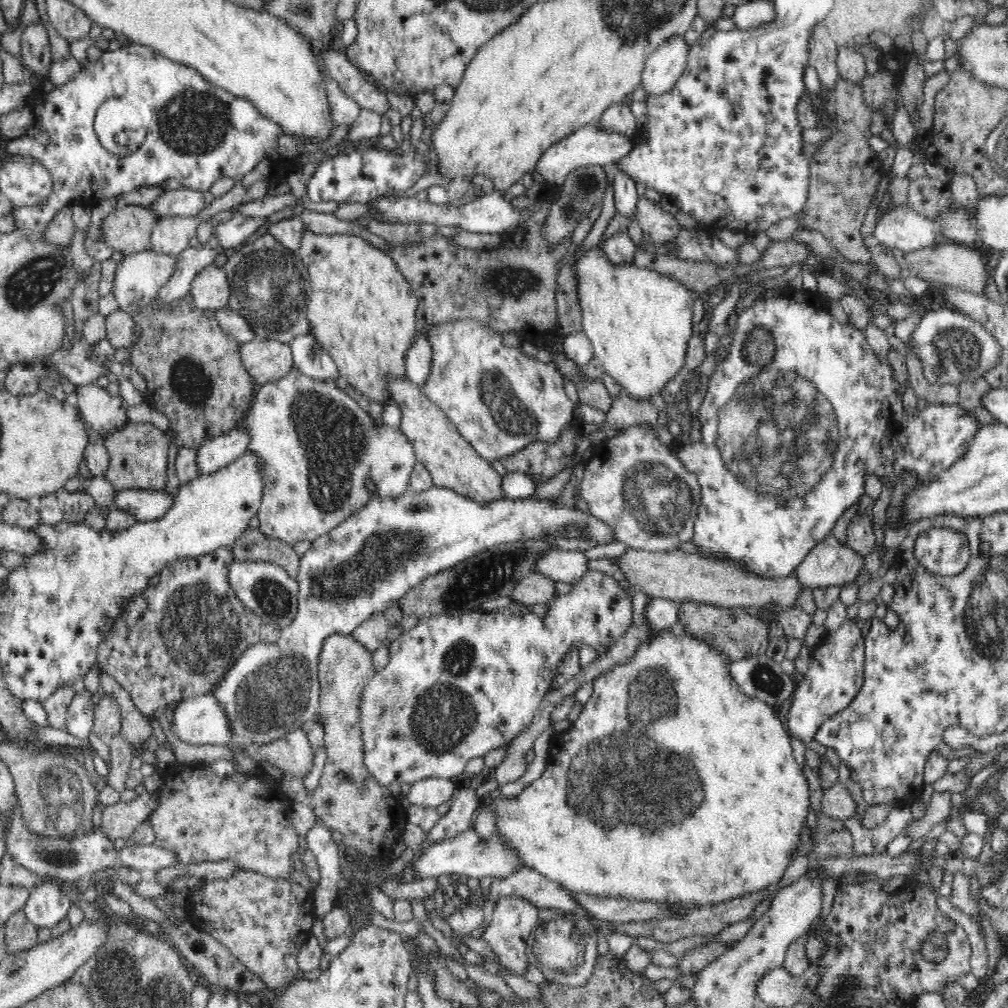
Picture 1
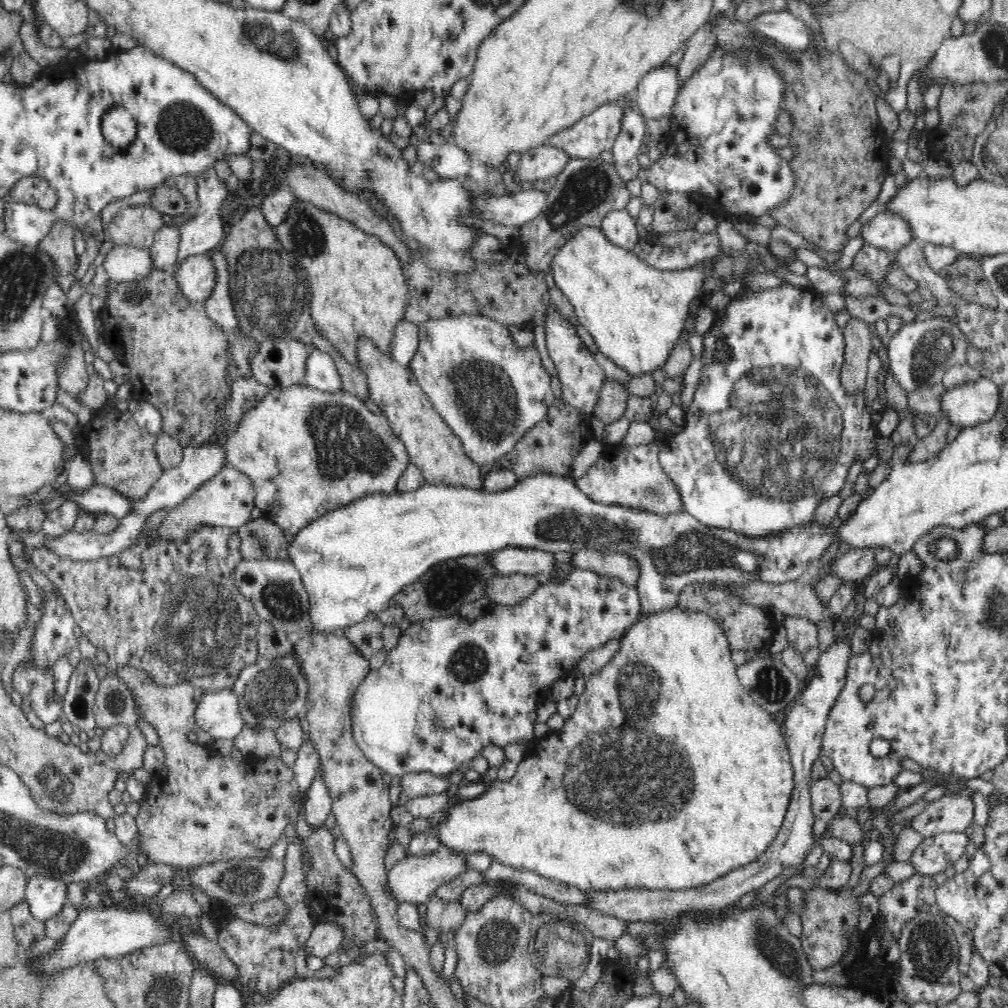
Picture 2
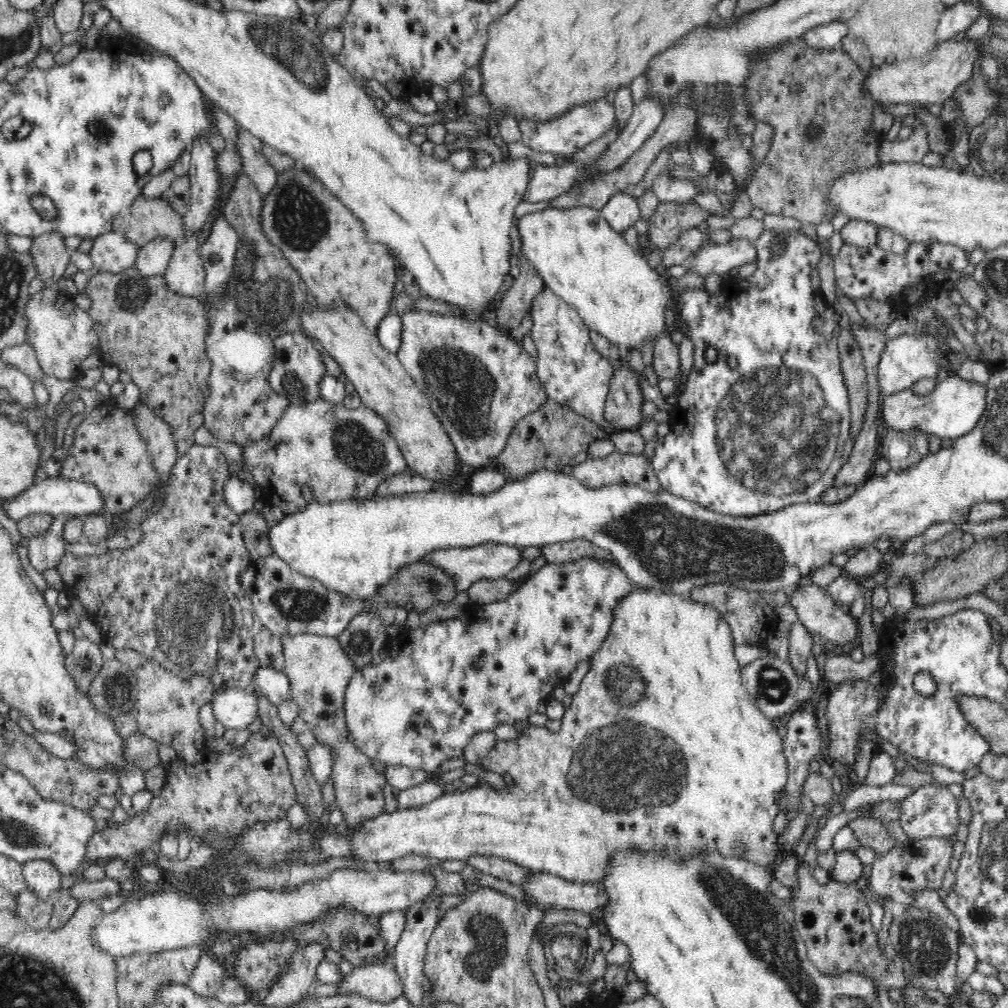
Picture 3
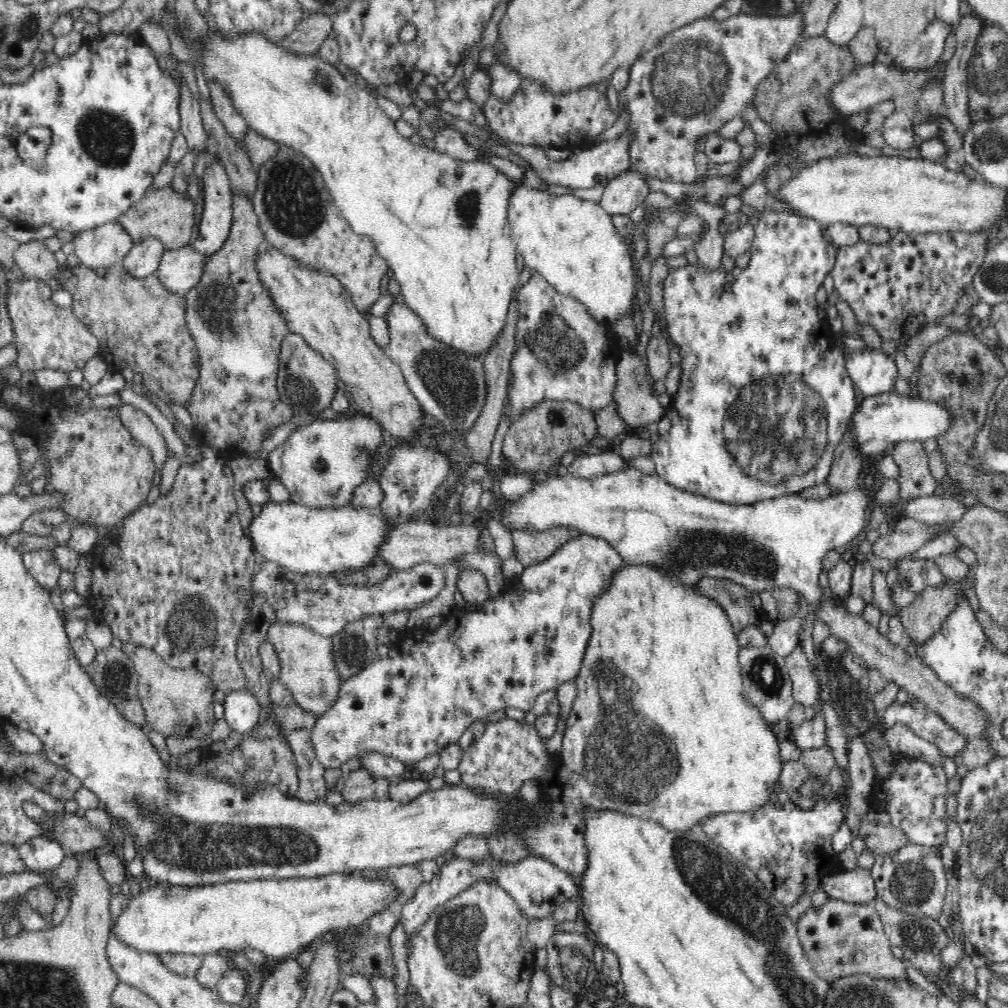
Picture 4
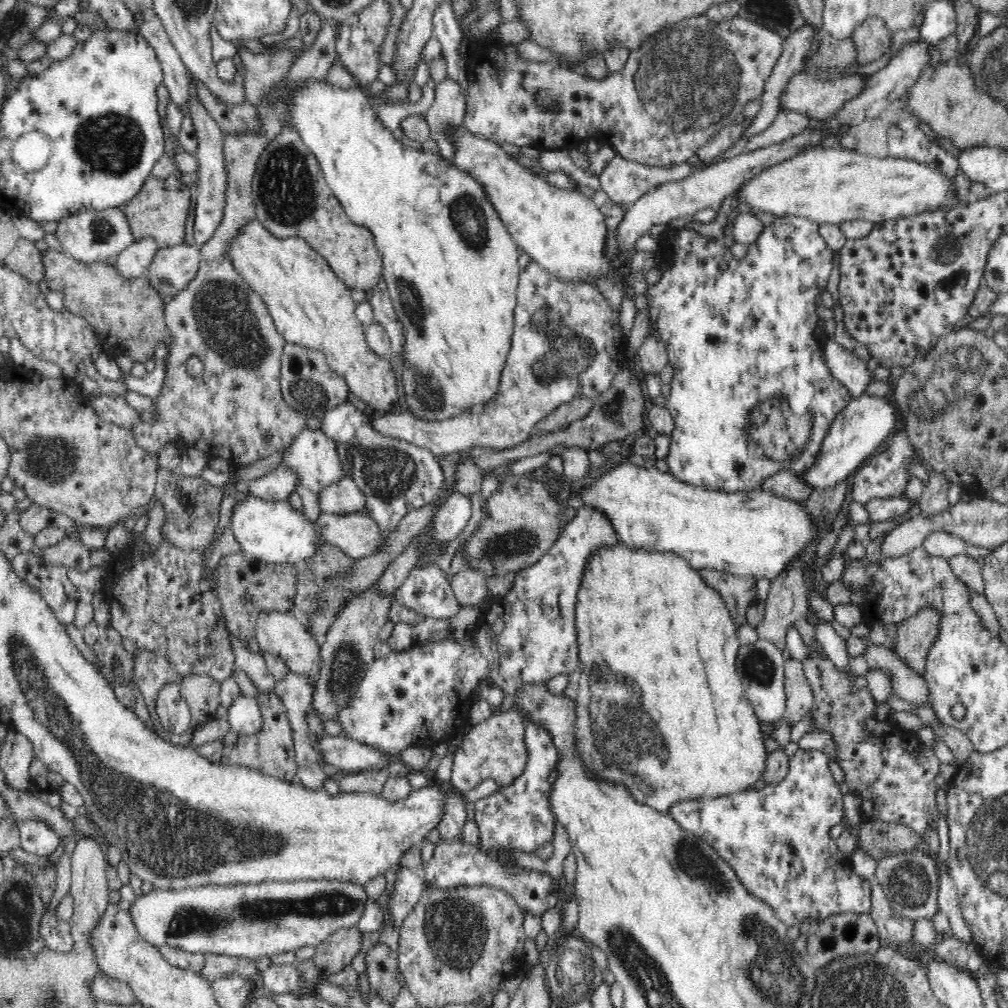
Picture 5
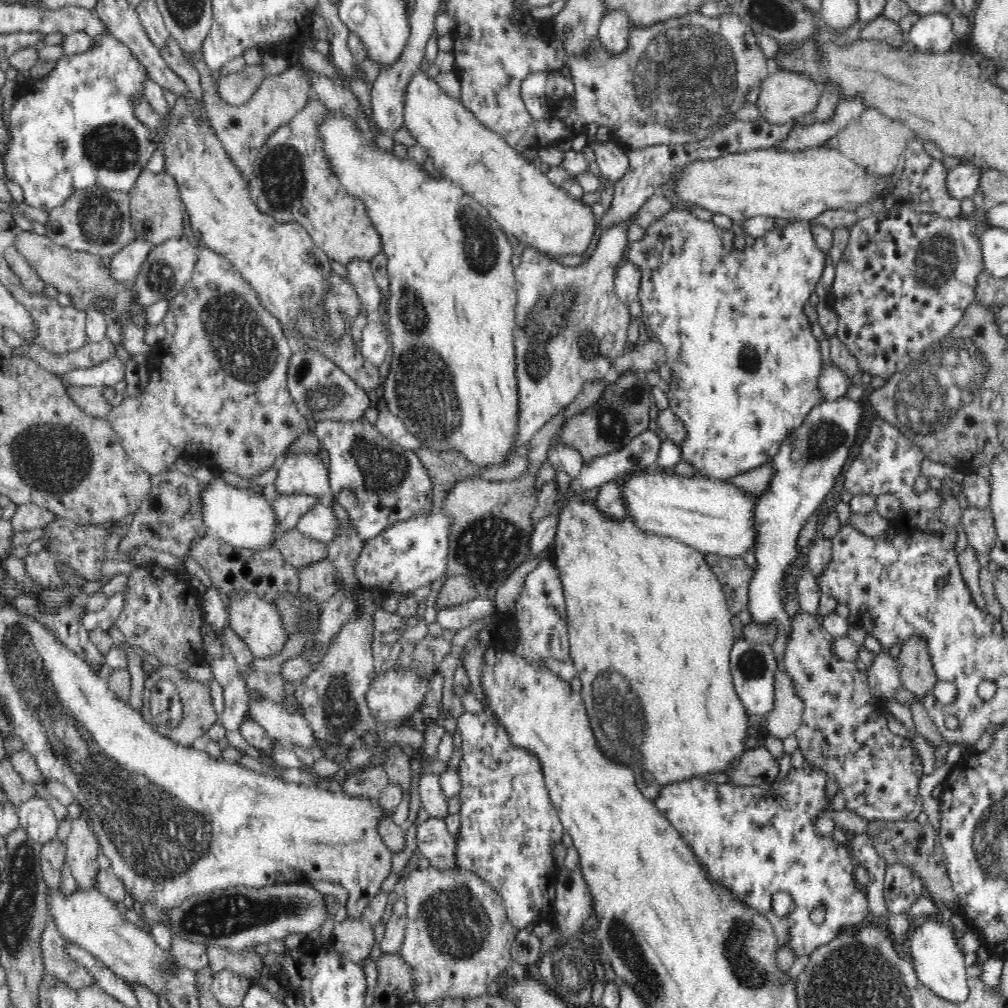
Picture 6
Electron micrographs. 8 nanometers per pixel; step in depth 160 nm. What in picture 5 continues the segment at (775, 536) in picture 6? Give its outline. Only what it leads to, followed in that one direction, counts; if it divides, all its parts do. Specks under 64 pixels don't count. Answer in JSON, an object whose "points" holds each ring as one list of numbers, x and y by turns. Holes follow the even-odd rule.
{"points":[[870,395,854,397,842,411,834,416,827,426,826,435,819,443,817,453,813,456,813,463,804,469,798,477,812,489,829,489,856,470,858,466,890,438,892,430,896,430,897,418,894,417,894,406,890,405,887,398,878,398]]}

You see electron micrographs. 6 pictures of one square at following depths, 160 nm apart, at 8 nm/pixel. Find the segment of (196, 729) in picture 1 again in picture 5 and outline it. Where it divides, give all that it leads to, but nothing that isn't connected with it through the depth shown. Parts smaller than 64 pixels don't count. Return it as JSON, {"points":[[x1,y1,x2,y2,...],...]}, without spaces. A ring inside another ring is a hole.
{"points":[[240,695,232,700,232,704,226,709,229,728,239,735,254,735,260,732,263,718,260,705,254,698]]}

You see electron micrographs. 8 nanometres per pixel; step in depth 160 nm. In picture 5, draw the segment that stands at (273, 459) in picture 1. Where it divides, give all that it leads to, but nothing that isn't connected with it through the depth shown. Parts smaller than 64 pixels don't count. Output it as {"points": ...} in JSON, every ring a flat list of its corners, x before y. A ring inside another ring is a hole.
{"points":[[531,259,527,268,520,272,517,287,517,306,514,309,514,334,512,334,512,341,510,341,510,350,506,357,507,361,504,372,501,374,501,394,488,409,484,410,484,412,480,412,478,415,462,414,462,416,456,416,444,421,419,420,418,417,411,416,411,414,406,414,405,412,397,410,384,411,382,413,375,413,372,417,372,420,370,420,372,421,372,429,386,438,393,436,394,438,408,441,411,445,428,449,436,456,446,456,446,454,462,452,462,450,467,450,471,447,494,449,494,452,500,452,500,450,510,450,522,444,524,441,529,440,530,436,533,434,534,428,536,428,537,424,543,418,546,418,554,409,558,409,560,405,571,402,575,396,594,396,598,391,604,392,610,388,614,376,616,376,618,370,620,370,620,365,624,360,624,354,627,350,628,340,626,340,625,328,622,328,621,322,618,322,618,312,614,312,614,310,606,304,604,296,602,296,596,288,592,288,592,286,588,286,588,284,566,284,568,281,569,280,562,280,561,278,556,278,554,275,550,275,550,272,540,267,533,259],[305,427,302,432,289,444,286,451,283,452,282,467,292,467,300,475,300,484,297,486,297,492,303,500,303,513,310,521,316,521,320,516,320,503,318,503,318,494,322,492,324,486,330,486,332,482,338,482,342,476,346,476,347,463,340,458,336,451,337,444,328,438,320,428,310,429]]}

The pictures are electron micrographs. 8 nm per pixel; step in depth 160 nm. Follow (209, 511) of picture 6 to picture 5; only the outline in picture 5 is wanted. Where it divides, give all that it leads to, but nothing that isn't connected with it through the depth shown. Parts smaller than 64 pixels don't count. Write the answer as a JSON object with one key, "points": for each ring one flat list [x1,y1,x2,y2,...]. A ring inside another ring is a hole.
{"points":[[248,498,234,508,230,532,239,548,254,556,258,561,272,564,292,563,301,566,306,558,315,554,315,548,324,544,316,523,308,520,303,511,297,510,286,501,267,501,262,498]]}

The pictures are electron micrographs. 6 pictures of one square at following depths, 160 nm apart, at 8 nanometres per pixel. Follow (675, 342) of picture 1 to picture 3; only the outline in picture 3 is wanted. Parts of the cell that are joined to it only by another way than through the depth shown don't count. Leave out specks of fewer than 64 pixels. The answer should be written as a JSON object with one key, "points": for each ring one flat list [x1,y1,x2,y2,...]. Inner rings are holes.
{"points":[[572,206,572,207,547,207,540,211,533,212,521,217,518,220,519,236,521,236,521,253,527,258,531,266,543,278,545,286,556,294,562,301,576,307,577,313,582,318,582,323,586,324,590,332,600,334,604,339,608,339,614,346,621,349,623,355,630,348,640,348,646,340,656,341,666,332,668,324,666,324,666,306,671,300,671,287,669,278,662,278,654,268,650,268,648,262,643,258,638,251,630,246,622,234,612,230,612,227,606,222,600,210,596,210,592,206],[732,238,726,244,708,245,699,249,690,260,688,271,705,278,710,274,723,276,730,270,755,262,756,246,746,238]]}

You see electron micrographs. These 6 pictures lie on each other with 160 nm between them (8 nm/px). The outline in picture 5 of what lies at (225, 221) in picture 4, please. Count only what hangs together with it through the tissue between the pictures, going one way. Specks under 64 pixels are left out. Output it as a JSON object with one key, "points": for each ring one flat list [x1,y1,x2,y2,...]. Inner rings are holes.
{"points":[[188,98,188,107,190,109,189,116,194,123,196,136,198,137,198,148,196,150,196,158,201,162,201,174,198,177,198,194,196,195,196,208,194,219,194,240,197,246,201,246,207,239,214,234,216,228,224,216,224,208,226,204,226,180,228,173,224,166,224,157,222,157,222,131,218,123,209,115,205,106,200,103,200,99]]}

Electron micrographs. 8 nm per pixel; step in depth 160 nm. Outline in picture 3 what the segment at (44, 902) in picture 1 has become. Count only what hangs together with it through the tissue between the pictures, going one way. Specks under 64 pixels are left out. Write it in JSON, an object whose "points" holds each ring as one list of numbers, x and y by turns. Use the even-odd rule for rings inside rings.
{"points":[[48,858,27,859,22,864,22,873,28,889,52,904,61,890,61,874,56,863]]}

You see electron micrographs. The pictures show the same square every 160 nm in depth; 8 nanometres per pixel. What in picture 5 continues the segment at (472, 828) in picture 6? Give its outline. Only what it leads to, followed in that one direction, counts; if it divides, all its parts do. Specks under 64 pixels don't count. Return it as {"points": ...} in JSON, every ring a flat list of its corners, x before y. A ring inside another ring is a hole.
{"points":[[525,726,524,747,527,750,527,762,523,774,514,778,508,788,502,788,498,794,488,796,476,802,476,824,482,838,482,850,522,850,522,852,536,852,544,842,552,840,554,834,555,815,548,802,550,787,548,774,554,770,559,762,559,754,552,745,550,735,539,726]]}

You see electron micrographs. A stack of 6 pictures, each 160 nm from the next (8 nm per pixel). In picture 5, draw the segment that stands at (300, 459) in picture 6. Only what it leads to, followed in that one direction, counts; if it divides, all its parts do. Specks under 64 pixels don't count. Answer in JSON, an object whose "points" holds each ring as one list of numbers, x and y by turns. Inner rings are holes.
{"points":[[278,467,271,473,248,482,248,493,267,501,286,501,297,490,300,475,292,467]]}

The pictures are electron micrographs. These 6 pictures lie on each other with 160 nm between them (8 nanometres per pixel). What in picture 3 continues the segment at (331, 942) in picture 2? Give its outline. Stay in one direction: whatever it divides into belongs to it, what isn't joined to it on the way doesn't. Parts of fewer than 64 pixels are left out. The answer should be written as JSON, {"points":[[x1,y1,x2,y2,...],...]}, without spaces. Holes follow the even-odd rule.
{"points":[[308,943,292,954,280,977,264,993,263,1004,270,1007,292,1006,313,990,318,981,317,966,327,948,322,943]]}

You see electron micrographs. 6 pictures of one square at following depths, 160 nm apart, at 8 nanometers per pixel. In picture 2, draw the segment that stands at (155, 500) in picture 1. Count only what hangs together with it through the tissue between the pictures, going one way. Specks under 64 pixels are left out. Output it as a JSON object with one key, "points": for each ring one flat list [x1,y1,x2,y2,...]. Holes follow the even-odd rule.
{"points":[[67,482,61,488,61,496,70,501,78,503,81,512,92,513,96,516,107,514,115,516,117,519,124,518,132,510,133,500,126,498,108,486,95,483,90,490,84,492,73,492]]}

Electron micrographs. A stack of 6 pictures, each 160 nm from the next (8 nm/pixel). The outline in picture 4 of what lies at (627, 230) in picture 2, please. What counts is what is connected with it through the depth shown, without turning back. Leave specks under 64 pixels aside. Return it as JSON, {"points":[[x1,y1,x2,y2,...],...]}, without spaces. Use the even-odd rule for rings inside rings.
{"points":[[629,167,616,178,608,180,604,186,599,205,612,217,614,214,634,212,650,193,646,184,646,174]]}

